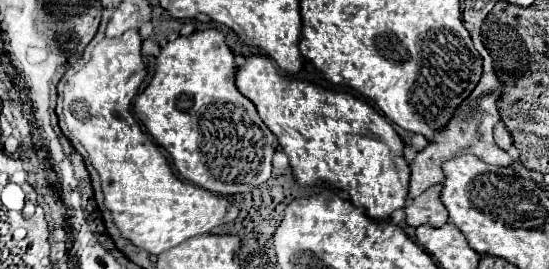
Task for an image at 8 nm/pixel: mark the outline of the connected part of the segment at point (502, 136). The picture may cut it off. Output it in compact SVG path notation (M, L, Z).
M502 122L496 124L496 128L494 128L494 140L496 140L496 144L498 144L502 150L508 150L508 148L512 146L512 138L510 138L510 134L508 134L508 130L504 128Z

